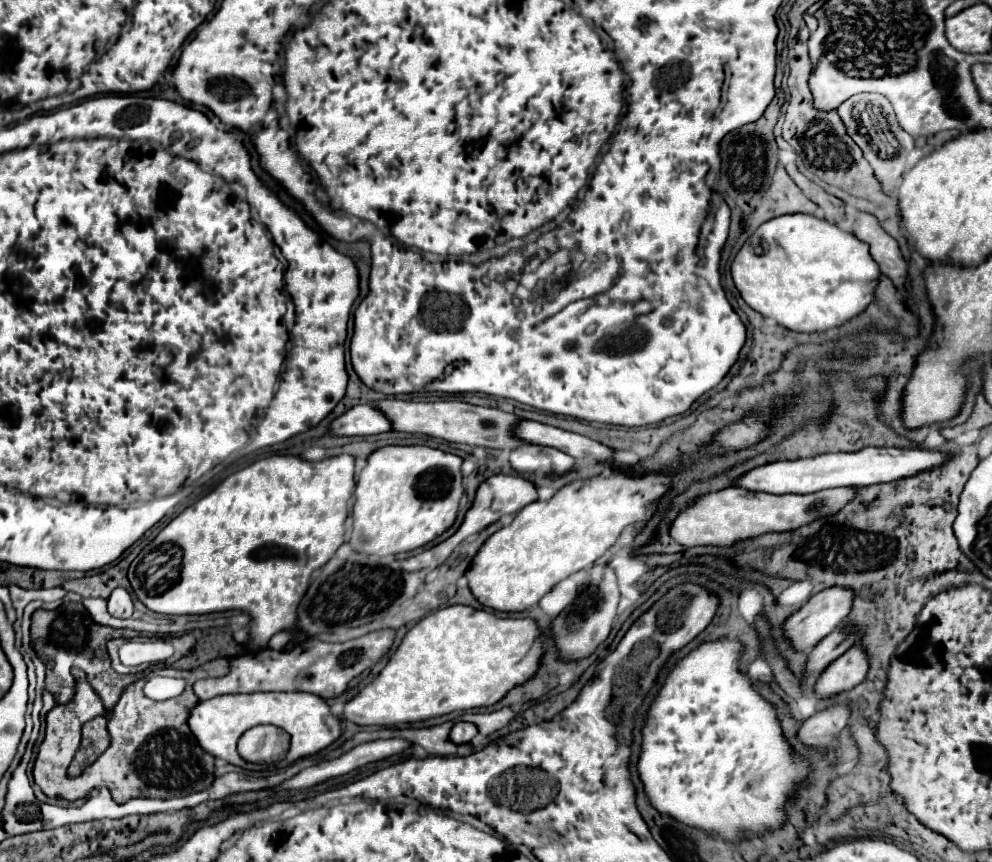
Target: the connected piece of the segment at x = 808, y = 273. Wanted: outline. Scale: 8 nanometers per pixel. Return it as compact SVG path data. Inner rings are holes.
M812 214L778 216L762 224L740 248L730 270L750 308L794 332L836 328L866 312L880 278L868 244Z

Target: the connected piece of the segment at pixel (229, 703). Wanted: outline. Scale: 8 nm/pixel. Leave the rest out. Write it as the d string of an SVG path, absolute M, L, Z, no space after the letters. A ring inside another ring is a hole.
M256 692L251 694L224 694L214 696L210 700L202 700L192 708L188 726L196 736L198 744L212 754L214 758L222 758L234 766L246 766L246 762L236 752L238 738L252 726L258 724L274 724L290 734L290 750L286 756L286 764L302 756L310 756L330 746L340 736L340 720L332 716L328 704L312 694L304 692Z

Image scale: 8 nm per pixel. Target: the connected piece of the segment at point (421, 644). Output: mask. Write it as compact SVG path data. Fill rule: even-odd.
M456 604L456 606L448 606L448 608L440 608L428 616L424 616L416 626L412 626L406 636L402 638L400 646L390 654L388 658L388 664L382 668L382 672L368 684L364 686L352 700L348 700L344 704L344 710L342 710L342 718L354 722L354 724L360 724L360 726L396 726L396 724L410 724L410 722L422 722L426 718L434 718L434 716L442 716L442 714L448 714L448 712L454 712L454 710L470 710L470 708L482 708L482 706L490 706L494 702L498 702L510 688L518 686L518 684L524 684L528 678L534 676L536 668L538 668L538 662L542 658L542 642L540 642L540 632L538 632L538 626L532 618L498 618L496 614L492 612L486 612L486 610L474 610L470 606L462 606L462 604Z

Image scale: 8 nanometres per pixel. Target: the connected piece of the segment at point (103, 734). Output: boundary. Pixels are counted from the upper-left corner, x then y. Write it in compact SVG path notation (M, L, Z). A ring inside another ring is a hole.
M90 720L88 726L82 728L82 744L68 766L68 776L78 776L86 766L90 766L110 744L110 736L106 730L106 720Z

